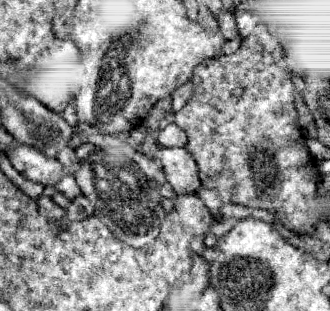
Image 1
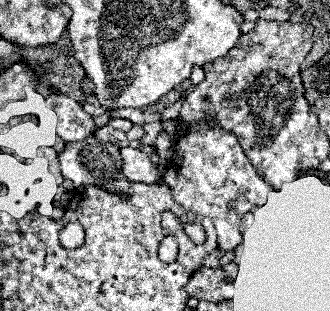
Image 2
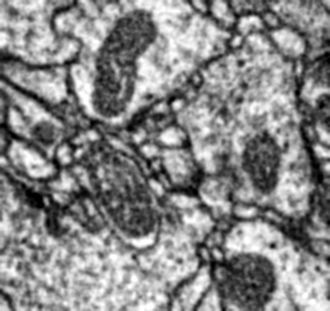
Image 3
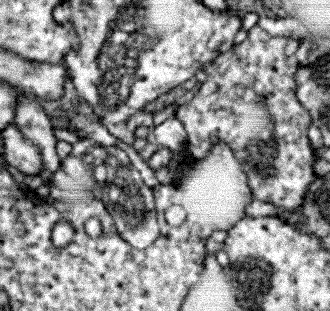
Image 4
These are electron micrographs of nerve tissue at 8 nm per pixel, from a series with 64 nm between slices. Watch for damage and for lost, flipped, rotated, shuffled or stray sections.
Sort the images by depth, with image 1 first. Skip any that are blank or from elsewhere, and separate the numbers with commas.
1, 3, 4, 2

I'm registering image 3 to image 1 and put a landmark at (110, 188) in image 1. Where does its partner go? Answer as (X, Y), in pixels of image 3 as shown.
(110, 188)

